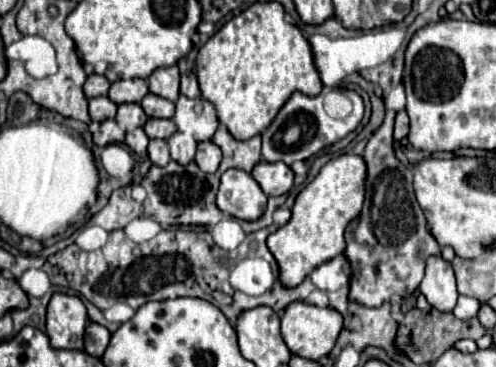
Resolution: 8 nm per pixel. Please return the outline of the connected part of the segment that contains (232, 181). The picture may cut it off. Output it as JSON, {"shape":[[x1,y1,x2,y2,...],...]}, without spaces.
{"shape":[[230,168,222,174,218,190,218,208,240,220,258,220,266,210,266,194,252,174]]}

